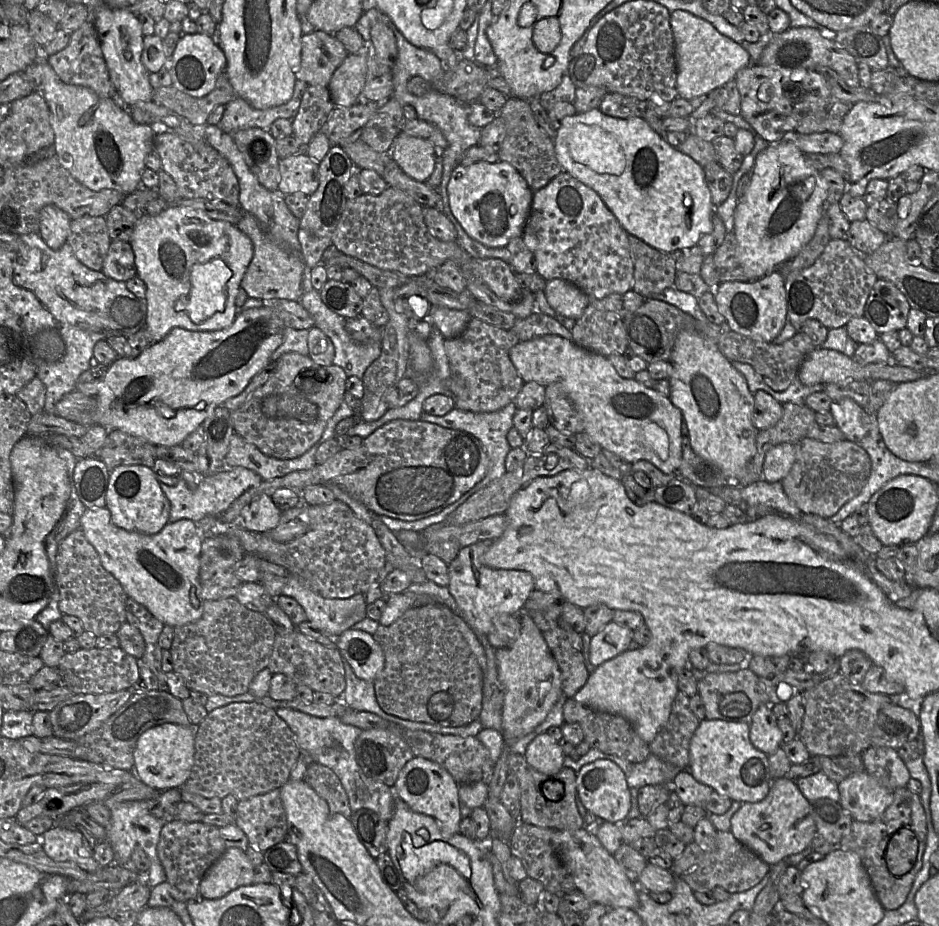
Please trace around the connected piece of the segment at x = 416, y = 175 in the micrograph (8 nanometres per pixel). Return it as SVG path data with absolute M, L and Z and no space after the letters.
M402 131L388 153L407 176L418 182L427 181L436 164L436 149L431 142Z

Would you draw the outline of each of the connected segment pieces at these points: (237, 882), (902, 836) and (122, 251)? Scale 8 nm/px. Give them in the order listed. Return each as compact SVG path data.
M227 848L220 858L207 870L199 885L199 896L219 899L229 892L253 884L254 866L245 851Z
M901 828L891 836L885 859L893 876L904 876L913 868L917 859L918 845L917 836L908 828Z
M111 241L101 271L106 276L123 282L137 276L135 255L130 244Z

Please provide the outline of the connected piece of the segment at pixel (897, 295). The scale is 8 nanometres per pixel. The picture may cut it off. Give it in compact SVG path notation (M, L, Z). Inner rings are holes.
M878 279L871 288L863 317L881 335L905 328L910 309L907 299L892 282Z

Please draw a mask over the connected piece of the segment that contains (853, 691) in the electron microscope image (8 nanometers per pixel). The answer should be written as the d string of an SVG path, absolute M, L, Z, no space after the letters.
M841 673L807 689L802 696L805 712L798 737L805 744L811 757L861 754L870 746L879 710L891 702L888 695L869 692L860 684L851 683Z

